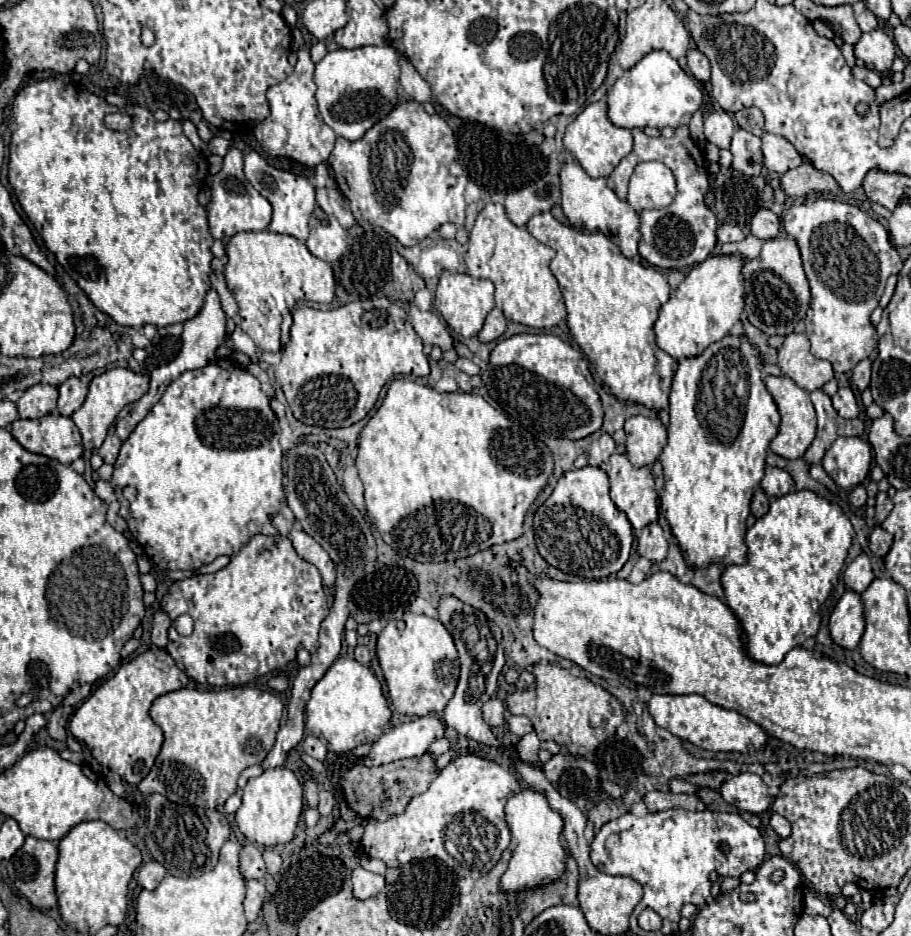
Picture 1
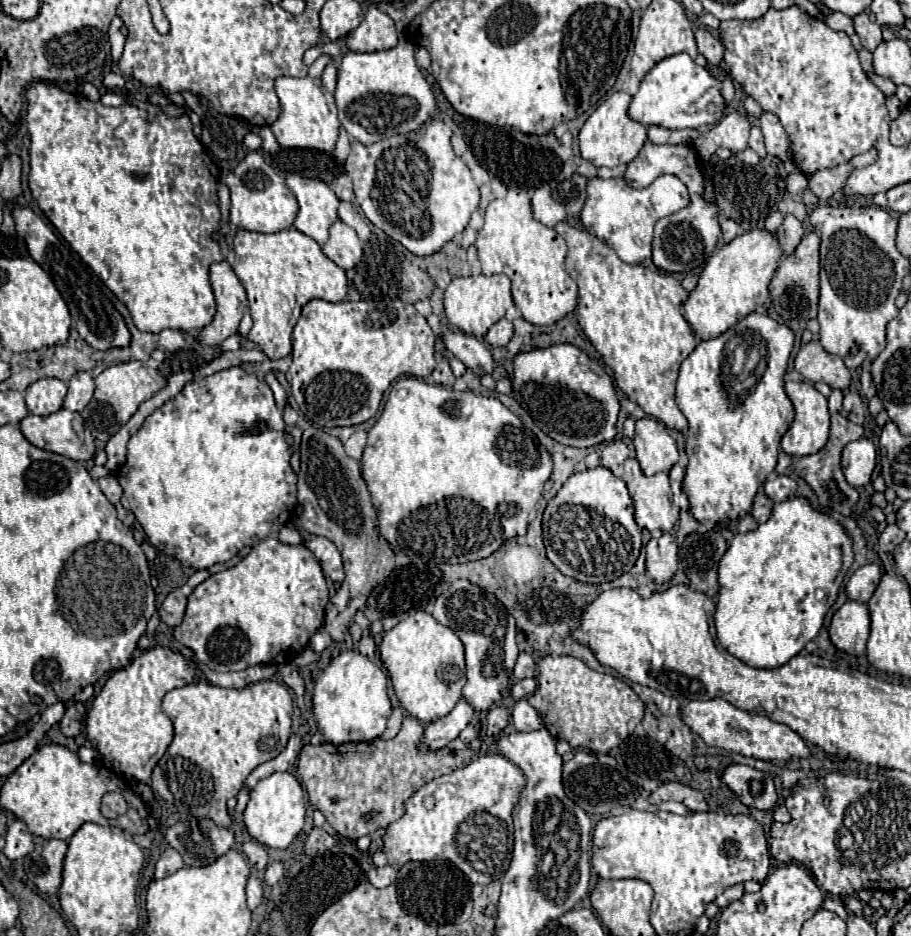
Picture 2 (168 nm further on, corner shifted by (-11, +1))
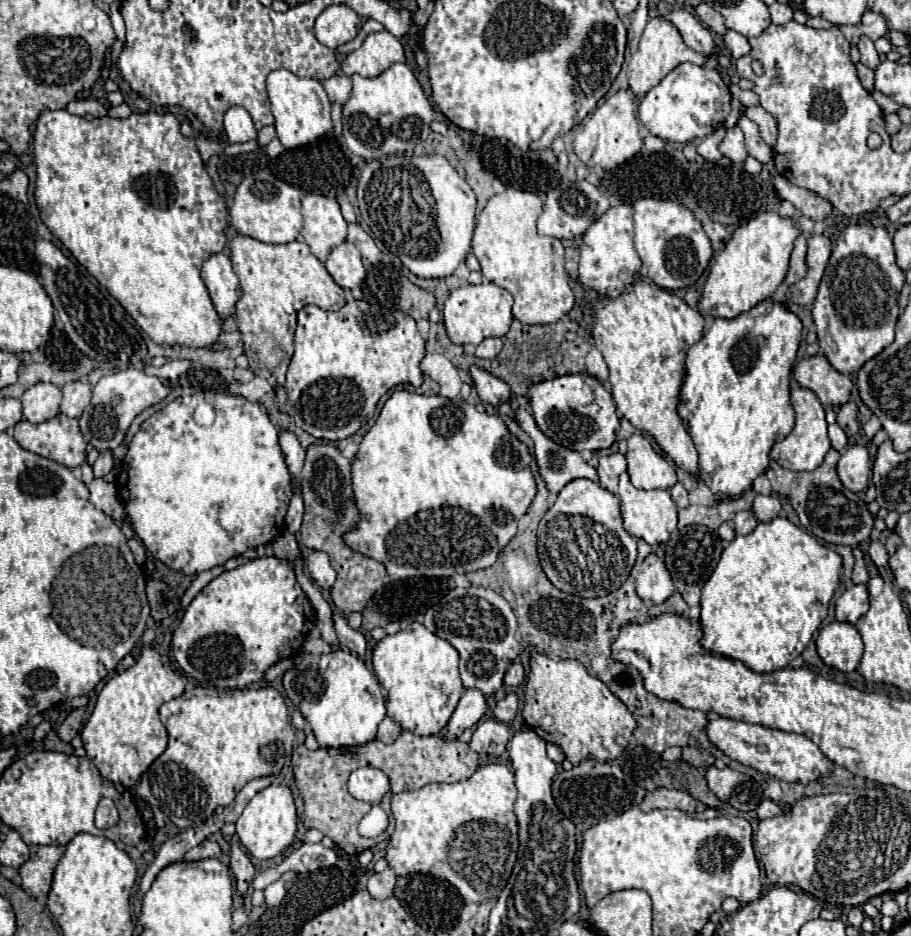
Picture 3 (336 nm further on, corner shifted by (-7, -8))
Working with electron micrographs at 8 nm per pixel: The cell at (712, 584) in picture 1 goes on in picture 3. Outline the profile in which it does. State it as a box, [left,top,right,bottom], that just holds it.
[665,525,721,607]

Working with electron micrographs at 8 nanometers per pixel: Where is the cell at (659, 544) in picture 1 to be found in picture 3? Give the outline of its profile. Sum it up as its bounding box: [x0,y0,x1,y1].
[637,553,675,605]

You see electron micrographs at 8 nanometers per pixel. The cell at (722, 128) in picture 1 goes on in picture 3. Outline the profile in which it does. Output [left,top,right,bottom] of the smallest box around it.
[721,127,747,163]

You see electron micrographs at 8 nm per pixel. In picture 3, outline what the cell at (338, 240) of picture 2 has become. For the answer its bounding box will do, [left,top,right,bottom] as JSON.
[325,241,365,289]

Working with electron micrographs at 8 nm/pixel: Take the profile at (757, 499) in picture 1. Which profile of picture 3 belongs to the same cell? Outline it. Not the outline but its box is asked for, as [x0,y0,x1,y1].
[733,511,757,535]

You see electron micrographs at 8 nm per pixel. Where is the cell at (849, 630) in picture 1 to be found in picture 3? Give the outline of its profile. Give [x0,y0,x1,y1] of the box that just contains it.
[815,621,863,673]

